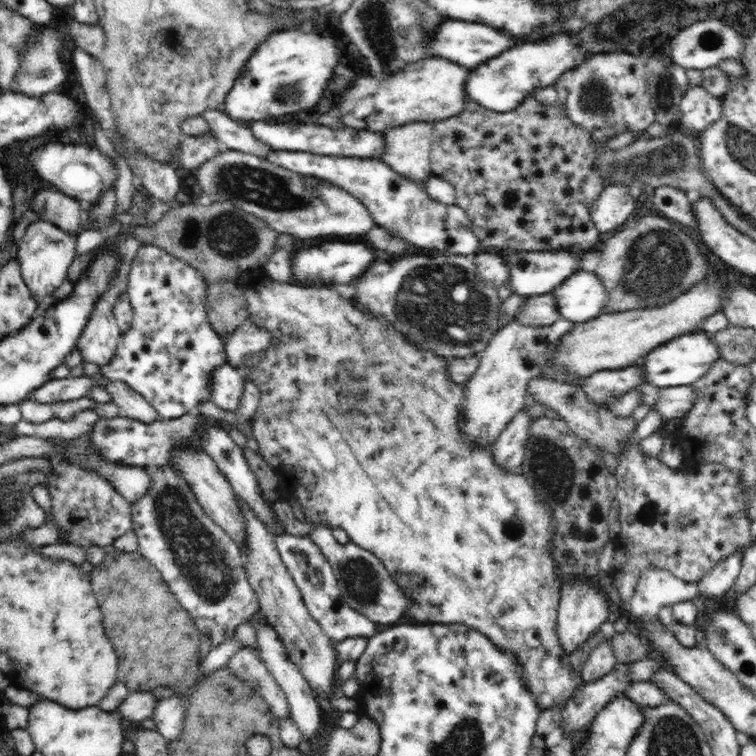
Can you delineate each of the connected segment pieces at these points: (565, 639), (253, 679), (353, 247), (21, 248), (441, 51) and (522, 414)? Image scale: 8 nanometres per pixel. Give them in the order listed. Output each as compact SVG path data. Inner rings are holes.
M574 578L561 588L561 597L557 610L556 634L562 648L566 652L574 652L579 644L586 642L590 634L600 629L600 625L608 620L608 613L611 612L610 600L603 590L591 583L582 583Z
M241 646L240 650L230 658L226 668L252 686L265 699L274 717L279 720L291 718L290 703L284 695L284 691L267 671L254 649Z
M334 242L334 244L324 244L320 248L296 250L291 258L292 281L290 282L298 285L308 285L310 282L342 282L342 284L348 284L356 276L360 276L372 262L374 262L374 250L370 246L366 246L364 242L360 242L360 244Z
M39 220L30 223L22 240L18 244L18 262L21 276L35 296L37 304L44 304L47 300L52 300L46 308L53 306L58 299L53 298L52 294L62 286L67 280L68 269L76 257L77 234L68 234L59 230L56 225L50 221Z
M448 19L440 24L438 32L433 34L427 49L434 57L446 58L450 62L473 69L517 44L518 42L506 35L503 30L487 26L486 23Z
M528 404L506 424L491 446L493 459L506 472L519 472L520 465L527 461L526 440L529 439L529 424L534 420L527 413L527 408Z

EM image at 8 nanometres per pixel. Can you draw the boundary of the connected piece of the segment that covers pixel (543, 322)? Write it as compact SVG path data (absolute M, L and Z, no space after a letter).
M551 293L527 297L518 312L515 313L515 318L522 324L546 326L547 328L562 319L561 312Z

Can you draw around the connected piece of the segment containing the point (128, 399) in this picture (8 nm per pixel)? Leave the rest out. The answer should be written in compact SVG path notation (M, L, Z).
M104 380L102 388L111 394L111 402L120 407L122 416L133 418L140 422L156 422L156 420L160 421L162 419L158 411L125 382Z

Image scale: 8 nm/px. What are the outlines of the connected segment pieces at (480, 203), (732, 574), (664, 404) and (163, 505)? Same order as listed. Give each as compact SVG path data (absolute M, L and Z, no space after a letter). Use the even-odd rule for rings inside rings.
M532 94L526 97L514 110L495 113L468 98L462 112L434 122L433 141L430 151L431 174L442 177L454 185L454 193L456 193L455 205L462 208L470 218L472 231L480 239L482 250L496 248L502 252L510 249L514 252L553 252L568 251L576 247L578 251L586 253L587 251L594 251L596 243L600 238L600 232L592 223L590 217L590 206L593 206L594 202L598 201L598 197L604 188L603 177L599 170L599 154L590 145L592 141L594 140L587 130L575 125L569 119L563 104L560 102L556 102L553 105L542 105Z
M746 548L737 550L736 553L732 553L718 562L712 570L706 572L696 583L698 594L706 596L706 598L720 598L726 594L738 578L745 550Z
M691 386L661 388L651 409L657 410L665 420L681 418L692 408L694 399L695 392Z
M172 465L145 469L152 477L152 488L142 498L131 503L133 530L138 540L137 551L162 573L170 591L195 620L194 624L199 628L201 636L207 634L212 647L215 647L230 637L236 637L236 627L250 622L261 608L258 597L248 581L242 552L222 527L206 514L190 485L186 484L186 479Z

